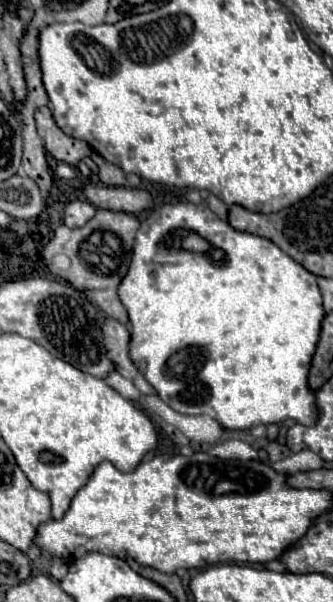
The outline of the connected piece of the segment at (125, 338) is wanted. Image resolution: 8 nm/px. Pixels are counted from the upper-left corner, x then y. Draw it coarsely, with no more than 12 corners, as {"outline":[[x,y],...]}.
{"outline":[[108,317],[104,343],[116,371],[140,393],[156,395],[128,355],[128,327]]}

